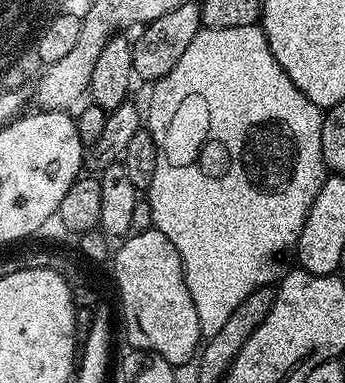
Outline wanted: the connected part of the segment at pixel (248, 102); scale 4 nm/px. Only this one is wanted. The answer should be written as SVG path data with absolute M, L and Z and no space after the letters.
M259 24L253 26L233 26L225 30L203 28L193 42L185 49L185 54L169 70L167 76L154 81L151 92L151 105L145 108L145 128L153 134L153 142L157 142L157 170L153 174L151 187L146 189L145 199L152 206L152 222L154 228L177 250L183 263L185 282L189 286L189 294L193 294L193 306L197 306L197 318L201 326L201 337L206 338L217 334L225 321L253 290L274 285L280 279L283 268L283 255L290 253L301 234L301 226L305 226L305 218L309 214L309 206L313 206L313 198L317 198L317 190L321 190L325 179L325 165L321 154L321 126L324 113L281 70L277 58L273 58L273 50L269 50L269 42L265 38Z

